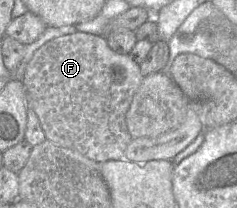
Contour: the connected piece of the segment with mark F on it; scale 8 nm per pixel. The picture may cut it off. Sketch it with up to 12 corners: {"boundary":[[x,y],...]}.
{"boundary":[[106,37],[39,47],[22,83],[46,139],[123,159],[143,78]]}

